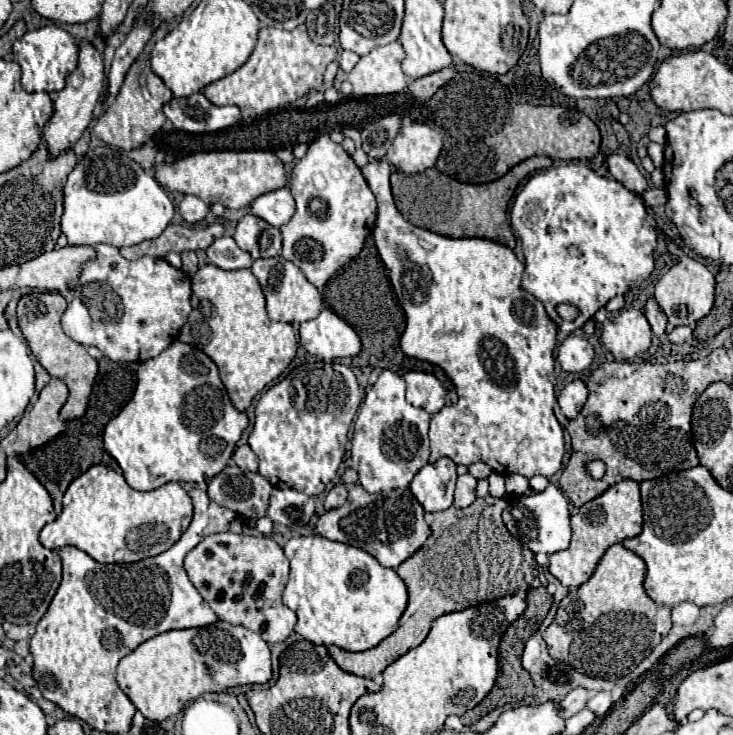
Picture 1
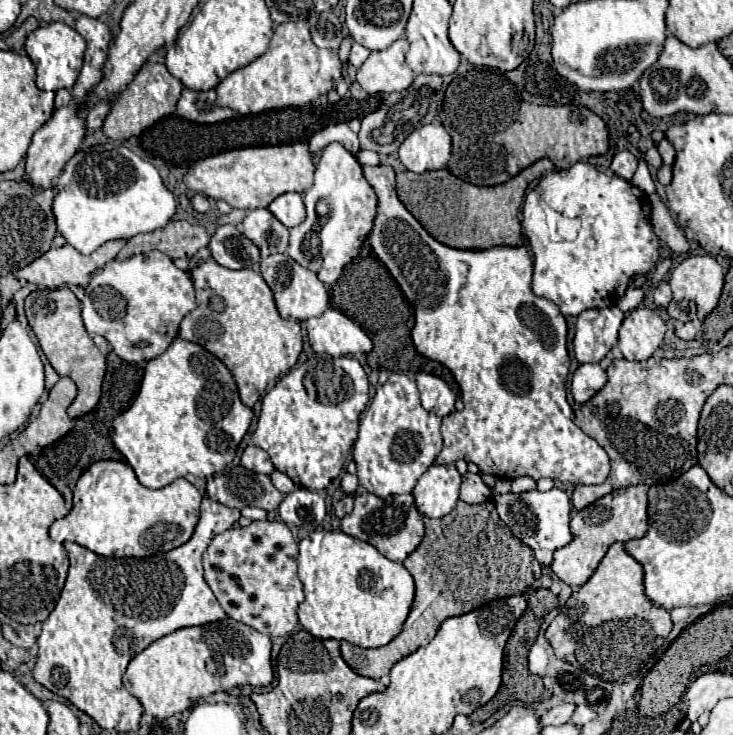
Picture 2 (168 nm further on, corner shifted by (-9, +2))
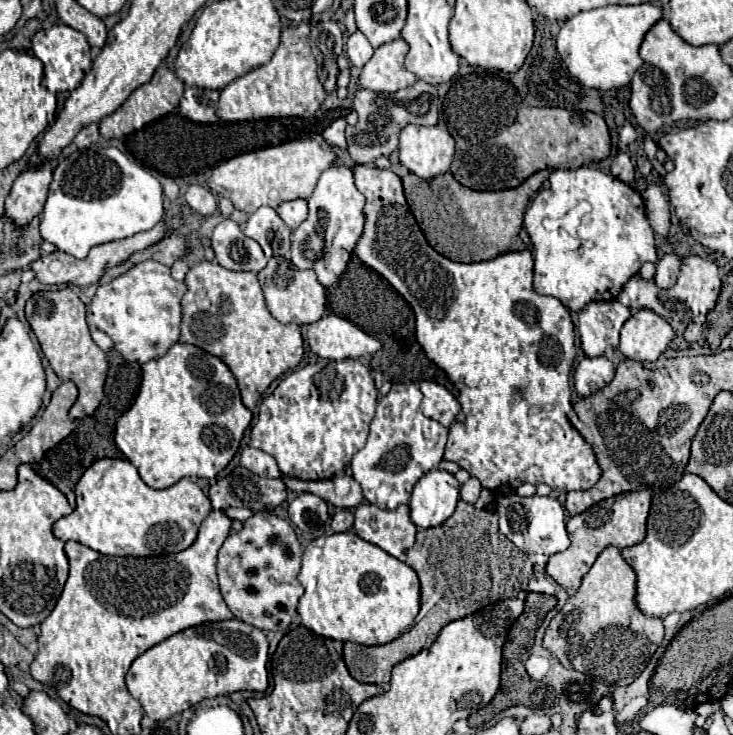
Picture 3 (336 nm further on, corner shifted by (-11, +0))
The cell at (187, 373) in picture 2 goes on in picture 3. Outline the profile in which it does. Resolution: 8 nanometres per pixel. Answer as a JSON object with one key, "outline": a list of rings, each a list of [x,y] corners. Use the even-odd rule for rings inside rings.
{"outline":[[[175,342],[161,358],[149,360],[141,366],[143,380],[133,406],[115,424],[115,444],[125,458],[139,470],[143,482],[151,488],[169,488],[185,476],[215,478],[235,456],[243,432],[251,424],[251,410],[241,402],[237,380],[217,356],[205,350]]]}

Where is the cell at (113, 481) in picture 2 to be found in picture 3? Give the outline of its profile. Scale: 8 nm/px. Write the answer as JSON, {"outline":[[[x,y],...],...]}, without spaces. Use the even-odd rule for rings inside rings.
{"outline":[[[101,458],[93,462],[91,468],[87,468],[81,480],[77,482],[75,496],[77,496],[75,510],[53,524],[53,534],[63,542],[75,540],[101,554],[111,556],[159,556],[181,552],[195,542],[201,522],[211,512],[209,498],[193,480],[183,478],[165,490],[155,490],[141,480],[137,468],[129,460],[121,458]]]}

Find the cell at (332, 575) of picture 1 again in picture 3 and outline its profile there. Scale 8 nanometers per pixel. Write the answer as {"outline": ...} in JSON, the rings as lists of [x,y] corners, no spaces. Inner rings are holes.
{"outline":[[[353,530],[321,536],[313,540],[303,552],[299,582],[305,588],[305,594],[299,598],[299,606],[297,606],[303,626],[325,638],[343,640],[343,642],[349,640],[365,646],[387,644],[399,638],[401,634],[409,632],[419,612],[419,580],[415,570],[405,562],[393,558],[379,546],[365,542]]]}

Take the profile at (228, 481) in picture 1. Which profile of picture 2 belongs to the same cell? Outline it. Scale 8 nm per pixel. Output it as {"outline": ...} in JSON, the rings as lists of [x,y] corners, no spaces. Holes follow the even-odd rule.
{"outline":[[[235,466],[223,474],[207,480],[207,496],[219,500],[229,508],[257,506],[267,512],[277,510],[283,494],[271,484],[265,474],[249,472],[243,466]]]}

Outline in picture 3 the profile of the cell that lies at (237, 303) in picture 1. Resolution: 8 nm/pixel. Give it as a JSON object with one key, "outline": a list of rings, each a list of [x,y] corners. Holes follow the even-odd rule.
{"outline":[[[205,260],[205,262],[189,268],[189,272],[185,276],[185,284],[187,284],[187,292],[181,300],[183,316],[181,316],[181,338],[179,338],[179,342],[199,346],[205,352],[221,358],[229,366],[229,370],[233,372],[233,376],[239,384],[243,404],[249,410],[253,410],[255,404],[259,402],[259,398],[263,396],[263,392],[269,388],[269,384],[277,376],[281,376],[289,370],[295,370],[297,364],[301,362],[301,358],[303,358],[303,338],[301,338],[299,326],[297,324],[283,324],[283,322],[275,320],[271,316],[271,312],[267,310],[263,290],[259,286],[255,272],[233,272],[233,270],[219,266],[215,260],[213,262]]]}

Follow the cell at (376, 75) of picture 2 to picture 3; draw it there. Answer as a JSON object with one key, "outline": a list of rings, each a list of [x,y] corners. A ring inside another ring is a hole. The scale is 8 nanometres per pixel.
{"outline":[[[403,38],[375,48],[375,54],[361,70],[359,84],[371,92],[397,92],[413,86],[417,76],[403,66],[407,50],[409,46]]]}

